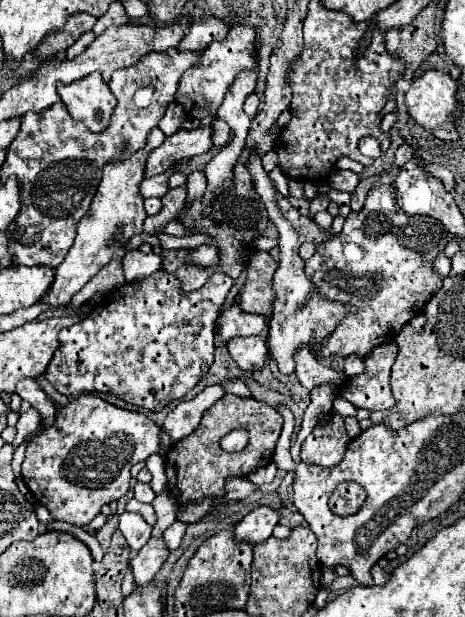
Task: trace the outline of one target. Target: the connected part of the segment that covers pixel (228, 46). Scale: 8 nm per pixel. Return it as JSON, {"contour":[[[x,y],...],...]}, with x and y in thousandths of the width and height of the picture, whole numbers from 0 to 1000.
{"contour":[[[497,44],[492,57],[475,66],[458,66],[432,92],[432,102],[402,112],[389,125],[385,144],[376,151],[381,167],[389,167],[398,173],[398,180],[411,190],[437,193],[449,183],[467,183],[471,170],[480,167],[484,151],[492,147],[497,135],[505,131],[505,125],[523,115],[548,105],[548,92],[544,92],[544,63],[548,63],[548,47],[544,44]]]}

